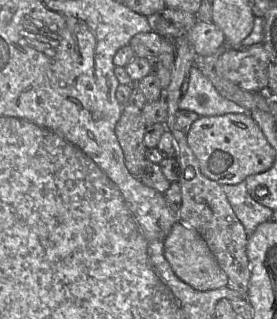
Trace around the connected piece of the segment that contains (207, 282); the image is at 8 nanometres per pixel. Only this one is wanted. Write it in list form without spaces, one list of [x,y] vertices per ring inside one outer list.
[[[177,221],[164,243],[164,256],[175,275],[195,290],[208,291],[227,287],[228,277],[221,269],[204,239],[191,227]]]

